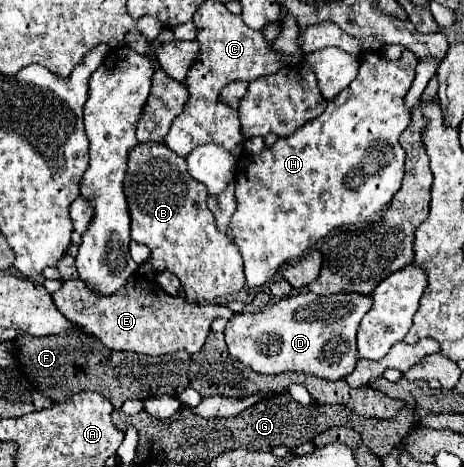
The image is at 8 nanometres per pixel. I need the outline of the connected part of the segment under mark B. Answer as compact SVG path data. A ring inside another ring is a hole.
M137 143L129 153L125 195L127 195L129 211L131 211L131 239L141 245L147 245L151 251L149 257L139 265L141 273L171 271L173 275L179 277L185 299L191 303L213 301L217 297L237 293L245 287L243 259L241 259L239 247L227 237L227 233L221 233L217 229L213 213L207 207L207 189L205 189L205 185L201 185L199 181L189 177L183 157L177 157L165 145Z

